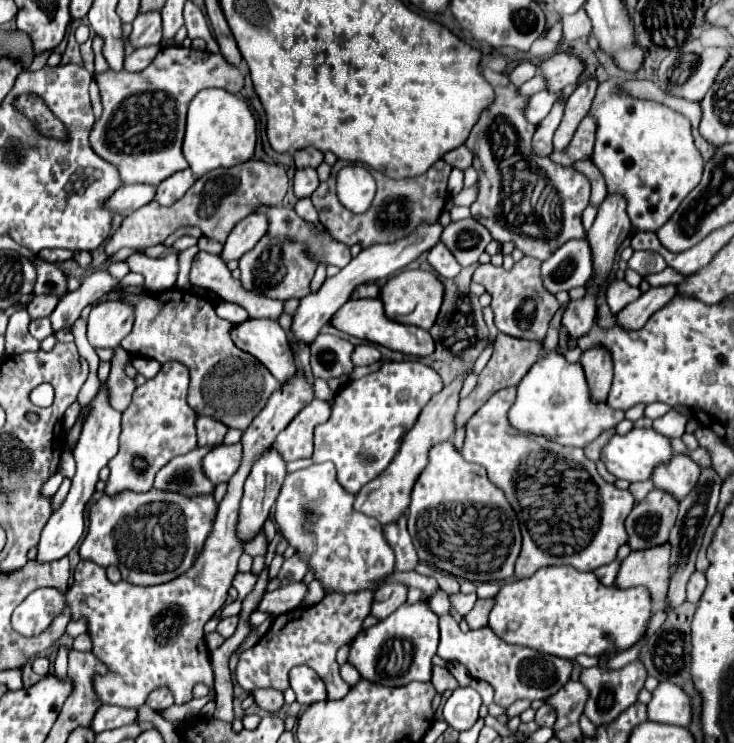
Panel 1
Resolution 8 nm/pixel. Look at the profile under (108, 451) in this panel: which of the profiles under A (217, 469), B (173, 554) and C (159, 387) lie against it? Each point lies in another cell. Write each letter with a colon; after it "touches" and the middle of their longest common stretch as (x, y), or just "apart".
A: apart
B: touches (84, 531)
C: touches (118, 441)

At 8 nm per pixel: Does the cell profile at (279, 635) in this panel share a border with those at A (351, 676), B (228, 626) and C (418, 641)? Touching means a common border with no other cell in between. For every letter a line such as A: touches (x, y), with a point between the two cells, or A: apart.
A: touches (343, 679)
B: apart
C: touches (355, 636)

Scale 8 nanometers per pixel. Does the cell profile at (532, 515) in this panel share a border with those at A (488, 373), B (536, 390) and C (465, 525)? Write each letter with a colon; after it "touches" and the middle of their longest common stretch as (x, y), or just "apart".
A: touches (486, 401)
B: touches (532, 433)
C: touches (505, 499)

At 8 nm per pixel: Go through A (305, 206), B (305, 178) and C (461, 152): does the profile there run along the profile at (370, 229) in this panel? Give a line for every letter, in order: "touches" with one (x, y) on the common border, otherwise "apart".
A: touches (317, 211)
B: touches (315, 190)
C: touches (447, 163)

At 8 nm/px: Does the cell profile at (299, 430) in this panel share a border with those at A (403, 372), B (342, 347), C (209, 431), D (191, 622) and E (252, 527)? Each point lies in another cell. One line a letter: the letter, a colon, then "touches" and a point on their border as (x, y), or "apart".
A: touches (313, 432)
B: apart
C: apart
D: touches (291, 420)
E: touches (280, 455)

